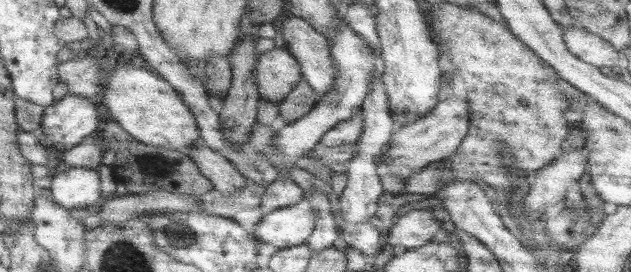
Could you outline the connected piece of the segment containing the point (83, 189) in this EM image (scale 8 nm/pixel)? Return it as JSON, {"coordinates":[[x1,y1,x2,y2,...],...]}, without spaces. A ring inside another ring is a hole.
{"coordinates":[[64,169,49,184,52,200,69,212,74,208,86,209,101,200,100,174,93,169]]}

